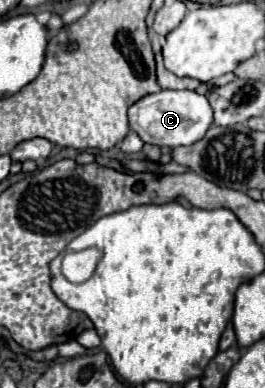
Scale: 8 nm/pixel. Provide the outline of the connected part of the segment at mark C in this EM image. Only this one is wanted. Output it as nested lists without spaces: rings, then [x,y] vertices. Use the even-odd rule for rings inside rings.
[[[160,90],[140,98],[128,108],[130,130],[136,132],[146,144],[156,146],[188,146],[200,140],[212,124],[212,108],[206,96],[200,96],[192,90]]]

